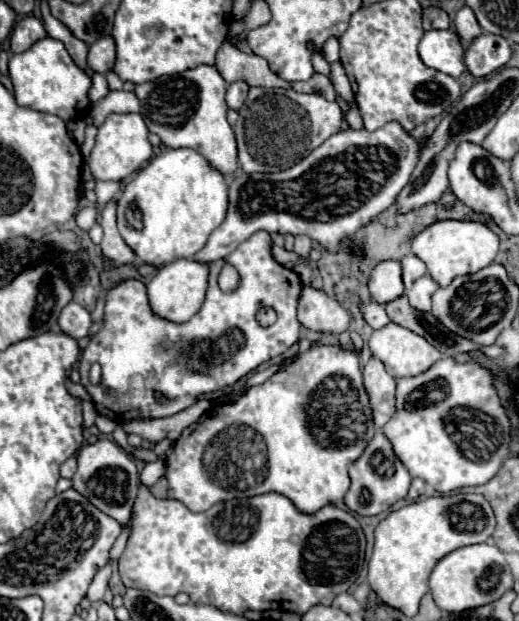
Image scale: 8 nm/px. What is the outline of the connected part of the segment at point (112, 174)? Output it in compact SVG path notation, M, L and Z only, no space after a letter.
M109 114L107 120L99 126L95 146L85 160L93 178L95 180L127 180L133 172L143 168L153 154L147 134L149 130L141 114Z

